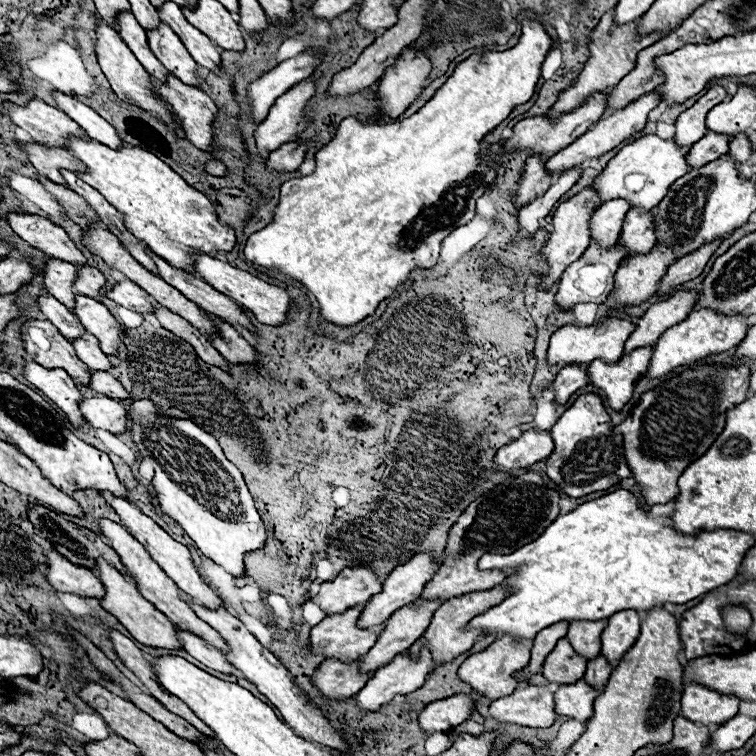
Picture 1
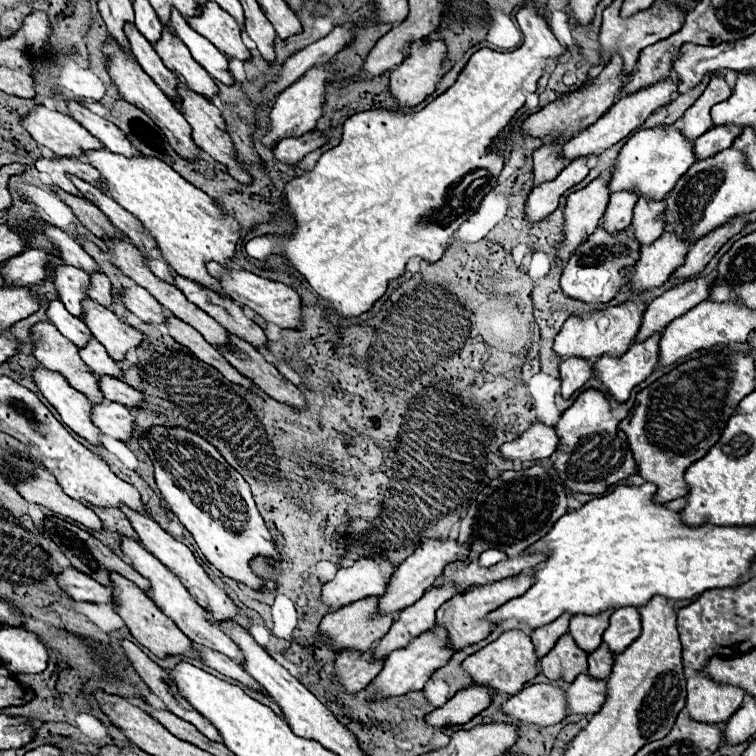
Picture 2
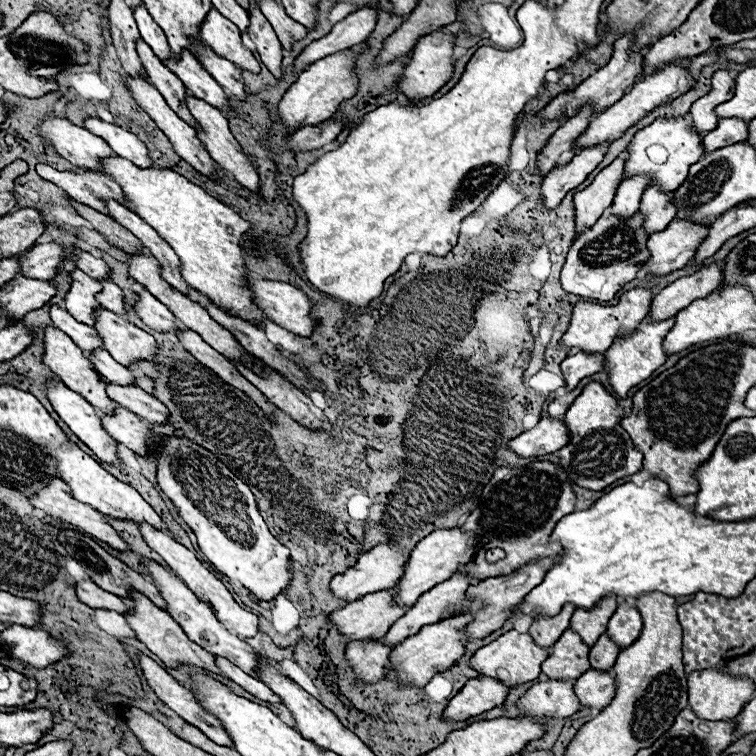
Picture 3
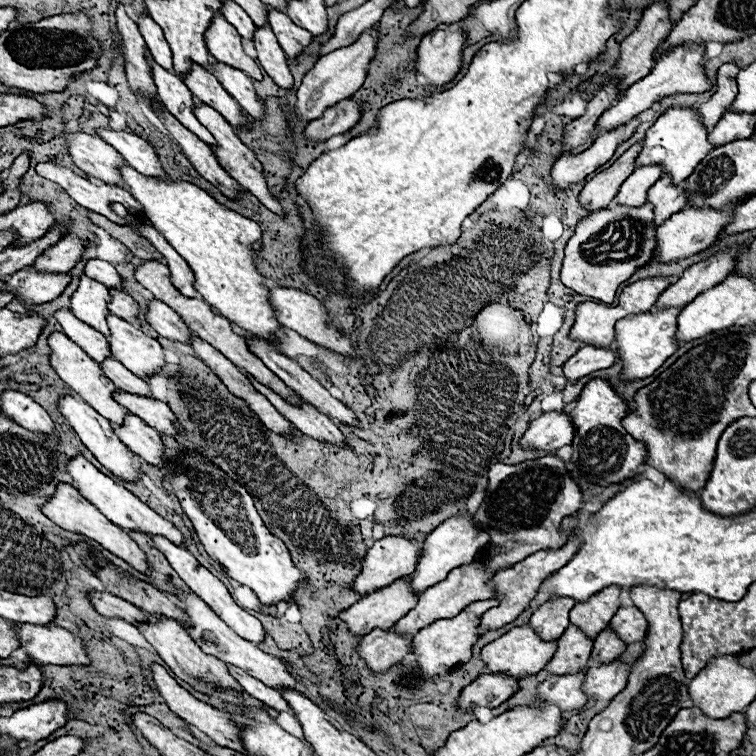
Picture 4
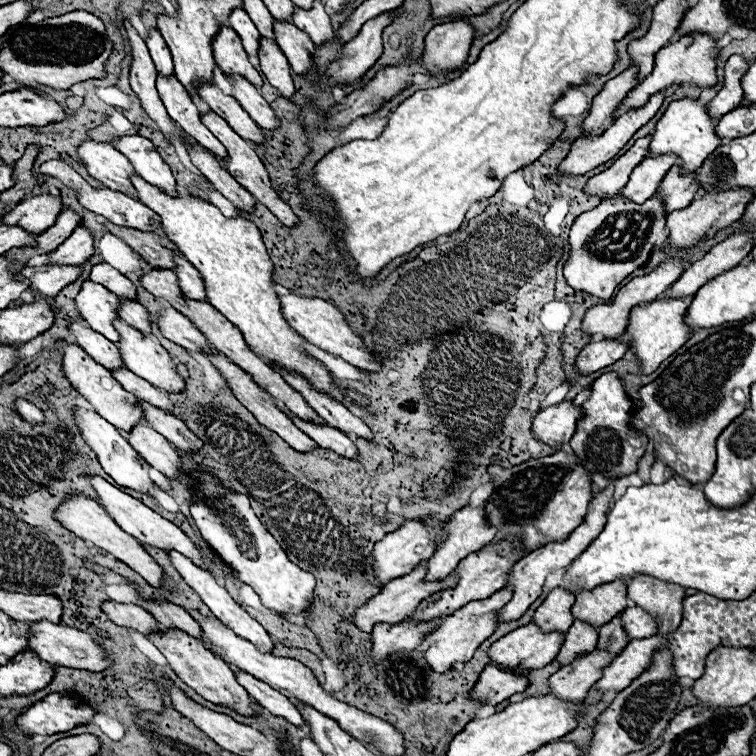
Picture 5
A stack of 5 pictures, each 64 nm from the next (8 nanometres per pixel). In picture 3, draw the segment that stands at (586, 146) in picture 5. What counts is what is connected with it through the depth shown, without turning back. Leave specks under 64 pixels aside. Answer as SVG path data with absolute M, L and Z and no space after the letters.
M608 144L606 146L596 146L594 150L586 150L586 152L582 150L566 166L554 170L554 174L548 174L542 180L542 188L540 188L542 206L546 210L560 206L566 192L570 192L572 188L576 188L578 184L582 184L586 180L586 176L604 158L606 150L608 150Z

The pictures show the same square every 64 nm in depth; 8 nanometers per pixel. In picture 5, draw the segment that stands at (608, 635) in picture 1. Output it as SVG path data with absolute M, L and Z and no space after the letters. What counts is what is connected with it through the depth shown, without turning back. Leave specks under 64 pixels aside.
M632 606L632 608L622 610L620 616L622 616L620 624L630 640L632 638L650 638L656 634L656 622L646 610Z

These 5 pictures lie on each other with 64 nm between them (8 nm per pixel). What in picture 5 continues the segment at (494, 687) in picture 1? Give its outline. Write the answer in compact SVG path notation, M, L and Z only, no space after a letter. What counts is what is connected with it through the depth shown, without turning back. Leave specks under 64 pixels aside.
M530 622L496 640L488 650L488 658L508 670L540 670L556 658L562 638L564 634L544 634Z

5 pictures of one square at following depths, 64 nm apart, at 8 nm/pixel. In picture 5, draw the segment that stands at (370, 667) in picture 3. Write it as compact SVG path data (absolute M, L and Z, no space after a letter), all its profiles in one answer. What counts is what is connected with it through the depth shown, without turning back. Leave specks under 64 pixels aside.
M430 620L424 624L414 626L414 622L400 622L400 624L378 624L372 630L372 660L380 664L388 660L392 654L412 652L420 646L424 634L428 634L440 620Z

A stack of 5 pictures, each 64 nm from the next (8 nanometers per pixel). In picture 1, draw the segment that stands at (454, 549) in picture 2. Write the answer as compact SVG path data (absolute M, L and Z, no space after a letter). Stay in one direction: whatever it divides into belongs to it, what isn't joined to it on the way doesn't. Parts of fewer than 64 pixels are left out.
M428 552L416 554L410 562L402 564L402 566L396 566L396 568L388 574L388 578L382 582L382 592L374 594L374 596L368 600L368 604L364 606L366 610L362 610L362 614L360 614L360 618L358 618L358 628L366 630L366 628L370 628L370 626L378 626L378 624L386 622L386 620L388 620L396 610L400 610L402 606L412 604L412 602L418 598L418 594L422 592L422 586L432 578L434 570L436 570L436 560L434 560L432 554L428 554Z

